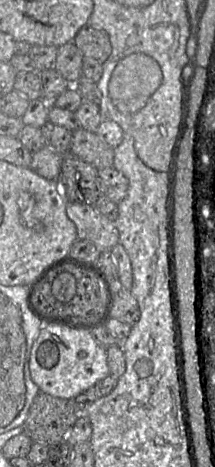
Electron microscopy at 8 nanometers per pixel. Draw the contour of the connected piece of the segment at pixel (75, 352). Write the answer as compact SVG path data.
M59 322L41 323L43 326L33 343L29 364L32 380L40 392L58 398L74 399L111 375L107 349L97 341L90 329Z

